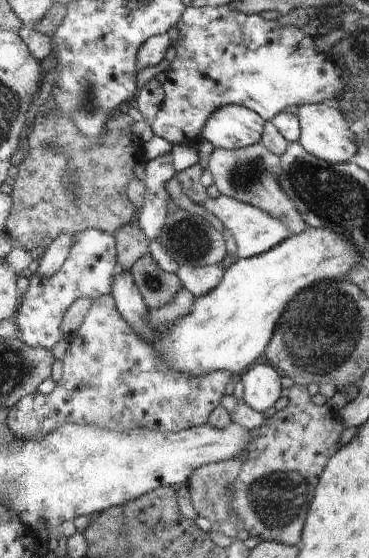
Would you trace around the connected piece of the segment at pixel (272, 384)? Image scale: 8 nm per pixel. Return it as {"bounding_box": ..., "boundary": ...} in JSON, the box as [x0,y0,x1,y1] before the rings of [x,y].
{"bounding_box":[242,361,282,412],"boundary":[[[265,361],[258,362],[248,373],[242,375],[243,402],[255,412],[265,412],[275,406],[282,397],[281,375]]]}

